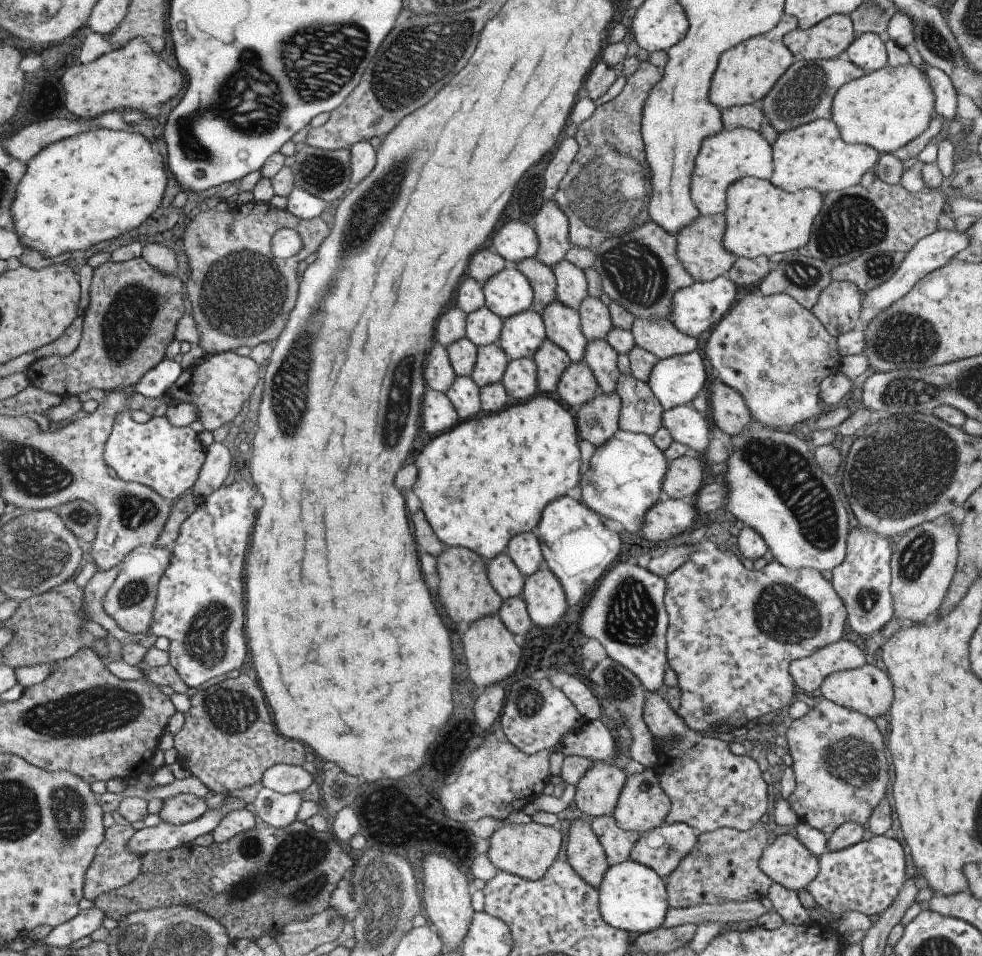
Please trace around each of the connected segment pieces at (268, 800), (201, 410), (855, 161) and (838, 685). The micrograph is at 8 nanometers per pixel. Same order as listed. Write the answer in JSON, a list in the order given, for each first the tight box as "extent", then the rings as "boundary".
[{"extent":[249,787,301,829],"boundary":[[[262,787],[249,807],[254,816],[259,816],[267,827],[280,829],[295,821],[301,803],[298,793],[281,794]]]},{"extent":[161,351,259,432],"boundary":[[[231,351],[205,353],[200,362],[180,370],[175,382],[165,389],[161,399],[194,406],[196,418],[204,430],[211,432],[219,426],[227,426],[240,411],[241,404],[248,400],[257,384],[259,365],[249,357],[240,357]]]},{"extent":[768,118,879,195],"boundary":[[[830,118],[815,119],[777,133],[773,144],[770,145],[770,149],[772,154],[772,173],[768,180],[774,187],[788,193],[794,193],[801,189],[815,189],[824,195],[829,191],[840,191],[841,189],[857,185],[865,171],[873,171],[879,158],[879,153],[869,145],[843,142],[839,136],[838,128]]]},{"extent":[819,663,893,719],"boundary":[[[869,663],[858,669],[847,669],[846,671],[831,673],[819,685],[819,692],[828,701],[861,713],[870,719],[887,714],[893,698],[892,684],[885,670],[880,665],[870,665]]]}]

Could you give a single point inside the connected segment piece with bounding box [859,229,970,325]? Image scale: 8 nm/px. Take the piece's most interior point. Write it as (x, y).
(936, 249)

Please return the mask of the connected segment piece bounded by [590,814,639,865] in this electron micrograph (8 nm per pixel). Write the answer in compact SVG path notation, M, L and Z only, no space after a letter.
M611 814L594 816L590 820L593 834L603 847L609 865L619 864L629 859L629 853L638 839L635 831L620 829Z

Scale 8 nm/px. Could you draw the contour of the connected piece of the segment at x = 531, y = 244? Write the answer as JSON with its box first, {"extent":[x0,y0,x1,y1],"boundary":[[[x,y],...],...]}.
{"extent":[491,220,538,266],"boundary":[[[509,220],[491,236],[491,246],[508,266],[524,258],[534,257],[538,240],[531,224]]]}

